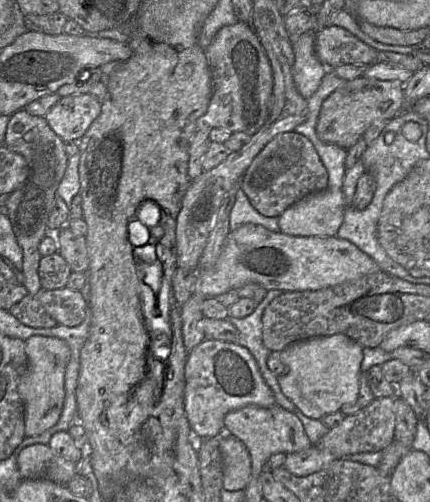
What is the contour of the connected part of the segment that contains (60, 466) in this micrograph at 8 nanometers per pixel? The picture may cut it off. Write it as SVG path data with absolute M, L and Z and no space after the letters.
M43 444L25 447L18 455L17 467L22 480L46 479L64 486L78 473L78 464Z

